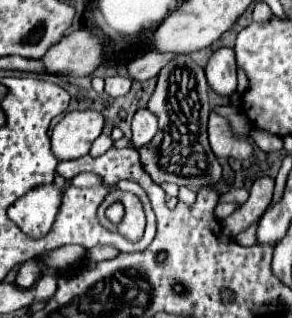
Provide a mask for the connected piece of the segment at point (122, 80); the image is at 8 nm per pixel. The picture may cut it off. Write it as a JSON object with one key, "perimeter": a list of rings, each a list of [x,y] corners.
{"perimeter":[[[107,77],[105,79],[105,93],[109,97],[121,97],[121,95],[127,95],[131,87],[131,79],[129,77]]]}

